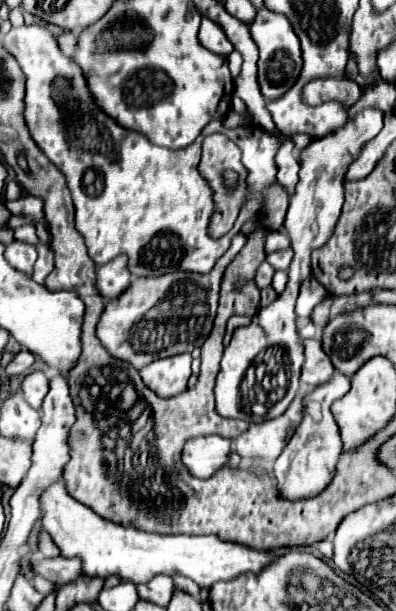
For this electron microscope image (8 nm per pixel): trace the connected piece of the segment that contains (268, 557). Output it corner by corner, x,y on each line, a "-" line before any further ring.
54,481
40,493
40,507
42,527
54,539
60,555
68,559
80,559
84,573
90,577
106,579
108,575
120,575
132,583
146,583
158,573
182,573
200,587
212,587
216,581
234,579
242,573
258,575
278,559
278,555
270,551
256,551
242,543
222,541
216,535
162,535
112,523
92,513
90,507
76,503
76,499
66,493
62,481

